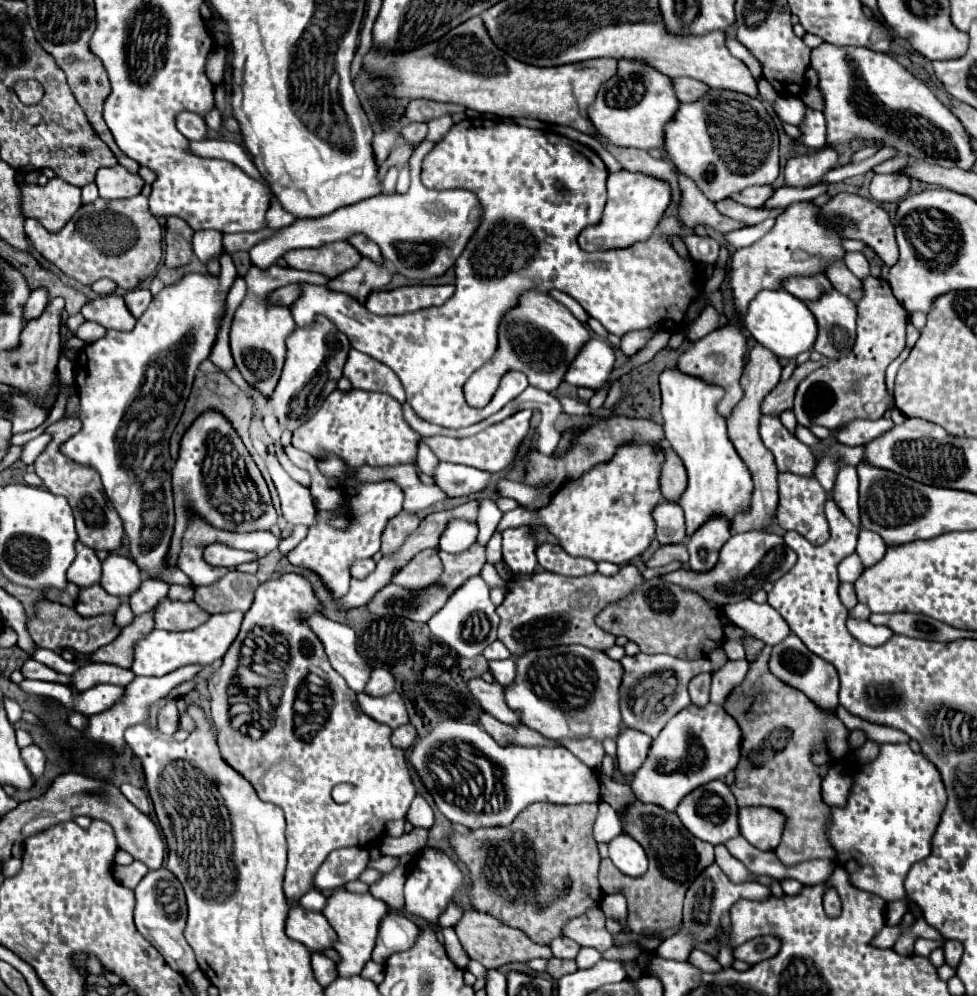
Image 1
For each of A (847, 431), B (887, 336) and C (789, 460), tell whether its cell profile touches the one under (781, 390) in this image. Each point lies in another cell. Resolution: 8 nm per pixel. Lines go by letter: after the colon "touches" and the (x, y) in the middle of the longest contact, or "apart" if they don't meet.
A: apart
B: touches (801, 382)
C: touches (771, 415)

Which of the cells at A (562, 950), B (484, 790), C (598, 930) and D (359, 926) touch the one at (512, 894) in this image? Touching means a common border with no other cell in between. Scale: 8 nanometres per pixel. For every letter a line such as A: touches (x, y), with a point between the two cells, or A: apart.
A: touches (554, 938)
B: touches (527, 807)
C: touches (576, 916)
D: apart

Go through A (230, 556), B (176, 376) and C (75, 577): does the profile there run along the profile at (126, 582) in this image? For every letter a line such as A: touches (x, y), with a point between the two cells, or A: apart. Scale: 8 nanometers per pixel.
A: apart
B: touches (136, 565)
C: touches (100, 572)

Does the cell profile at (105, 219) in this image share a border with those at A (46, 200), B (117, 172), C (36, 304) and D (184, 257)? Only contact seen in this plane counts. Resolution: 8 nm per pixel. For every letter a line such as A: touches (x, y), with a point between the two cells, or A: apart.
A: touches (50, 229)
B: touches (119, 198)
C: apart
D: touches (162, 246)

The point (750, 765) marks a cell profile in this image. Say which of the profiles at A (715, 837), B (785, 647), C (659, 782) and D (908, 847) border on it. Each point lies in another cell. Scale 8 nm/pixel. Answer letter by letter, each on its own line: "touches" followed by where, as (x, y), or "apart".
A: touches (734, 797)
B: touches (794, 688)
C: touches (740, 730)
D: touches (828, 837)

